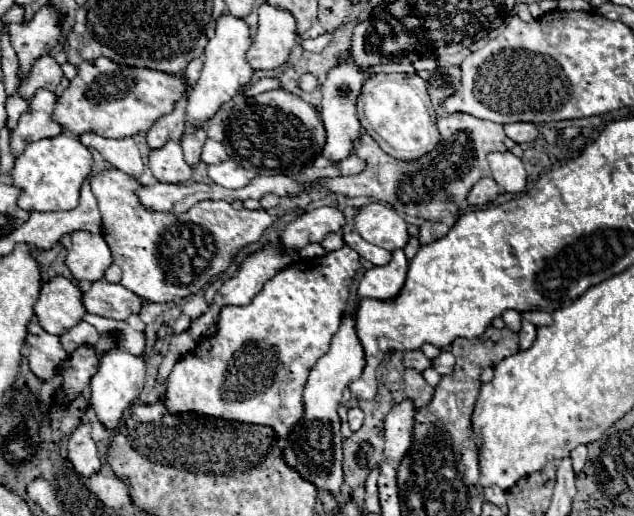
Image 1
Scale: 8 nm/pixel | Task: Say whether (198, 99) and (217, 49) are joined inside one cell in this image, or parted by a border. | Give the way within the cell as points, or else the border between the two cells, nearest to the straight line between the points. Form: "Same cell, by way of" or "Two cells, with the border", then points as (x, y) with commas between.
Same cell, by way of (209, 74)

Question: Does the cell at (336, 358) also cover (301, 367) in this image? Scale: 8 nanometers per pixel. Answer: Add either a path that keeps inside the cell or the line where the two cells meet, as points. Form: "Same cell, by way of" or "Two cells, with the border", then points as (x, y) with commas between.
Two cells, with the border (290, 437), (293, 429), (303, 419), (305, 414), (303, 391), (307, 386), (309, 375), (317, 361), (329, 352), (331, 339), (337, 332), (344, 316)

